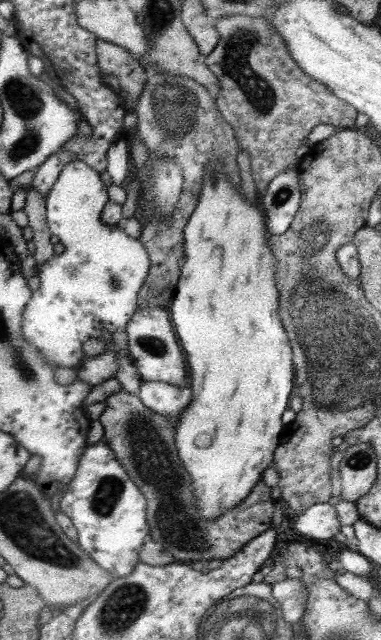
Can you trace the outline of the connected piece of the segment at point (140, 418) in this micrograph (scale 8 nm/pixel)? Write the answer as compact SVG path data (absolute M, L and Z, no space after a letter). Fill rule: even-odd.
M124 390L110 395L105 402L106 408L99 417L105 432L103 441L114 451L130 480L146 496L146 520L150 524L152 540L160 542L174 558L206 562L230 558L255 536L273 526L274 499L270 497L271 488L263 480L231 511L213 521L203 519L195 507L190 474L184 468L175 445L178 418L156 414L142 404L138 395Z

